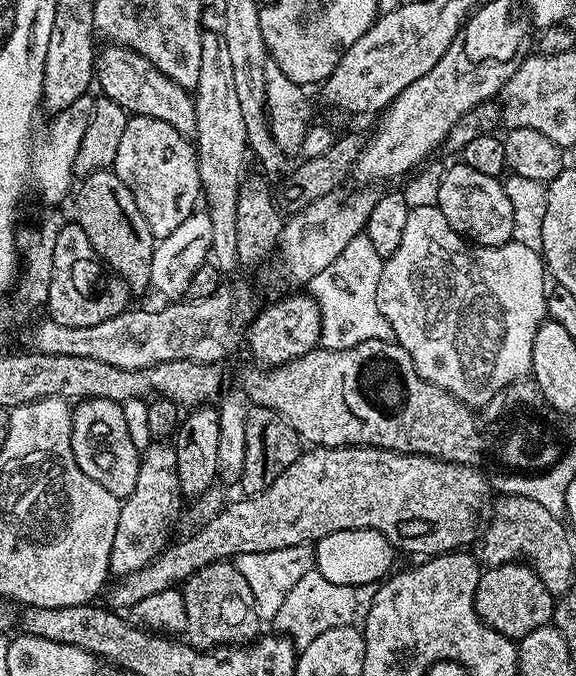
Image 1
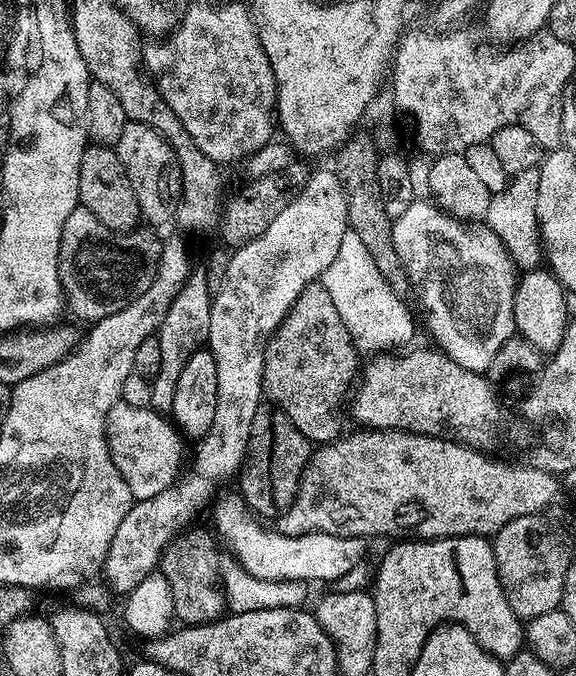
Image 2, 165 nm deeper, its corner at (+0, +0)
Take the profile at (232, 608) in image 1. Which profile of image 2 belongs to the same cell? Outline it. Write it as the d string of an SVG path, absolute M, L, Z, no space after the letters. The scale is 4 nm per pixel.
M185 531L171 540L160 556L159 572L170 582L170 594L174 598L175 619L181 625L210 624L225 615L225 589L220 574L220 556L215 552L213 533Z

